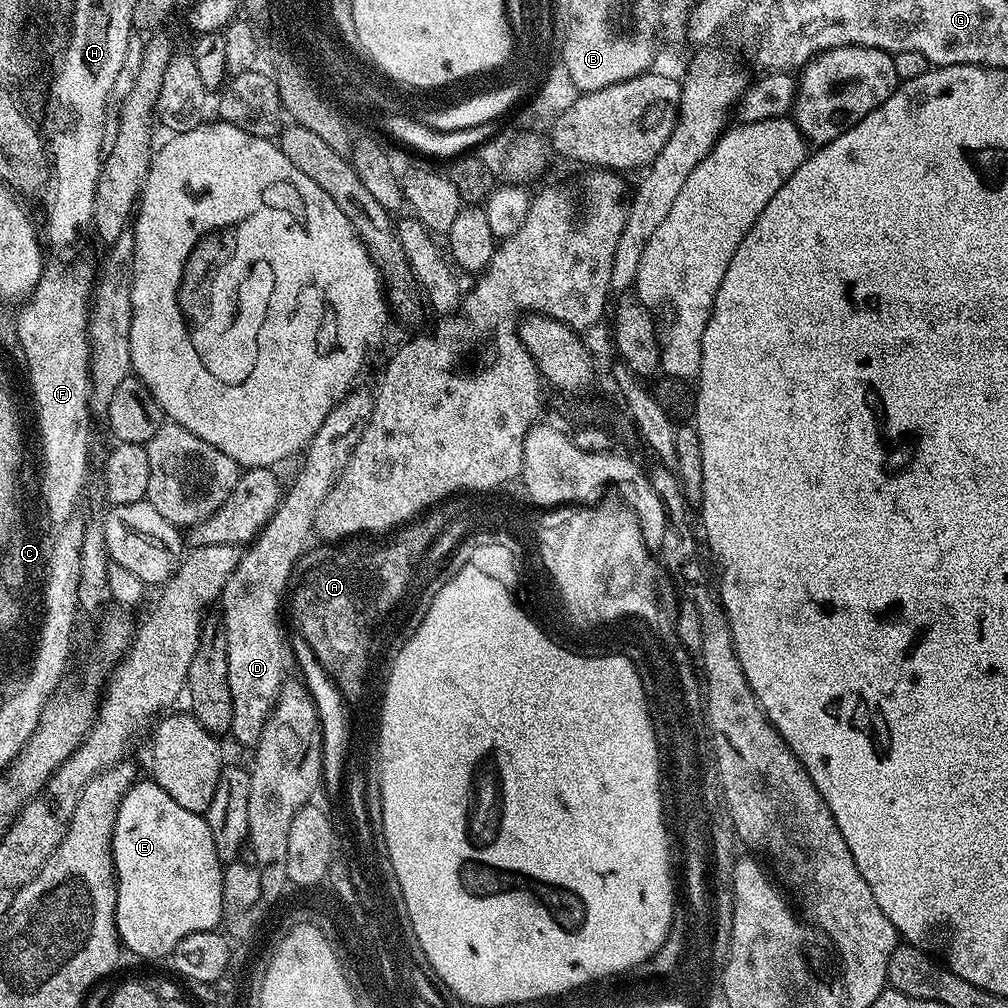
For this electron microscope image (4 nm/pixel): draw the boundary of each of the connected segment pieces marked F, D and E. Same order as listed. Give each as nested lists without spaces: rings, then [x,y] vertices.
[[[76,264],[73,268],[52,268],[52,266],[45,267],[44,277],[38,282],[38,286],[32,291],[32,297],[26,302],[21,310],[24,315],[21,316],[20,328],[24,339],[24,346],[28,349],[28,357],[32,364],[32,379],[33,384],[36,385],[37,399],[40,403],[40,417],[44,428],[44,445],[48,453],[48,479],[44,480],[44,488],[47,492],[49,508],[51,509],[51,517],[55,520],[67,517],[73,519],[76,503],[80,500],[80,495],[84,492],[84,483],[88,480],[88,443],[92,440],[92,423],[94,417],[88,408],[88,393],[90,391],[90,361],[92,358],[92,345],[88,335],[88,326],[90,323],[90,301],[94,295],[94,268],[88,264]]]
[[[359,388],[343,396],[330,414],[326,414],[326,422],[318,426],[318,434],[314,434],[302,453],[304,465],[300,473],[293,478],[289,488],[287,485],[270,522],[247,545],[218,601],[219,607],[224,607],[222,621],[226,649],[229,650],[229,686],[230,698],[233,699],[230,736],[244,748],[251,749],[258,742],[286,679],[284,636],[280,633],[280,599],[284,591],[285,596],[289,591],[288,579],[292,576],[292,567],[303,554],[308,539],[314,536],[316,514],[326,494],[342,474],[346,462],[350,462],[350,454],[354,454],[354,446],[358,446],[372,417],[373,393]]]
[[[151,778],[137,779],[129,788],[128,793],[122,798],[118,806],[118,818],[114,822],[114,834],[112,835],[112,861],[116,871],[116,929],[120,935],[120,943],[128,948],[136,956],[145,956],[148,960],[156,960],[159,956],[171,957],[174,946],[186,938],[186,934],[198,934],[202,930],[216,930],[221,927],[224,911],[222,910],[222,894],[224,893],[224,869],[225,865],[218,858],[218,850],[214,850],[214,834],[210,834],[210,826],[207,819],[201,813],[185,810],[178,806],[162,786],[158,786]]]

